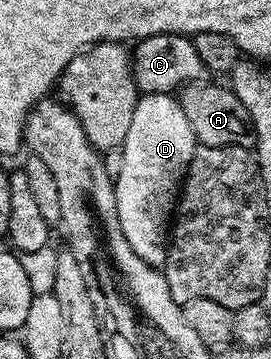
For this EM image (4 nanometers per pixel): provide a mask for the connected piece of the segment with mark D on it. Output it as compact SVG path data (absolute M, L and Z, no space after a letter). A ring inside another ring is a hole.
M143 94L136 105L136 113L132 113L132 126L128 128L128 137L120 148L122 164L118 167L118 175L114 179L116 193L116 213L120 221L120 233L124 233L128 245L132 245L132 253L140 257L150 267L161 268L168 254L168 228L176 211L180 198L180 188L186 177L186 170L194 156L196 140L192 133L192 125L188 125L188 117L184 117L184 109L178 104L173 94Z

